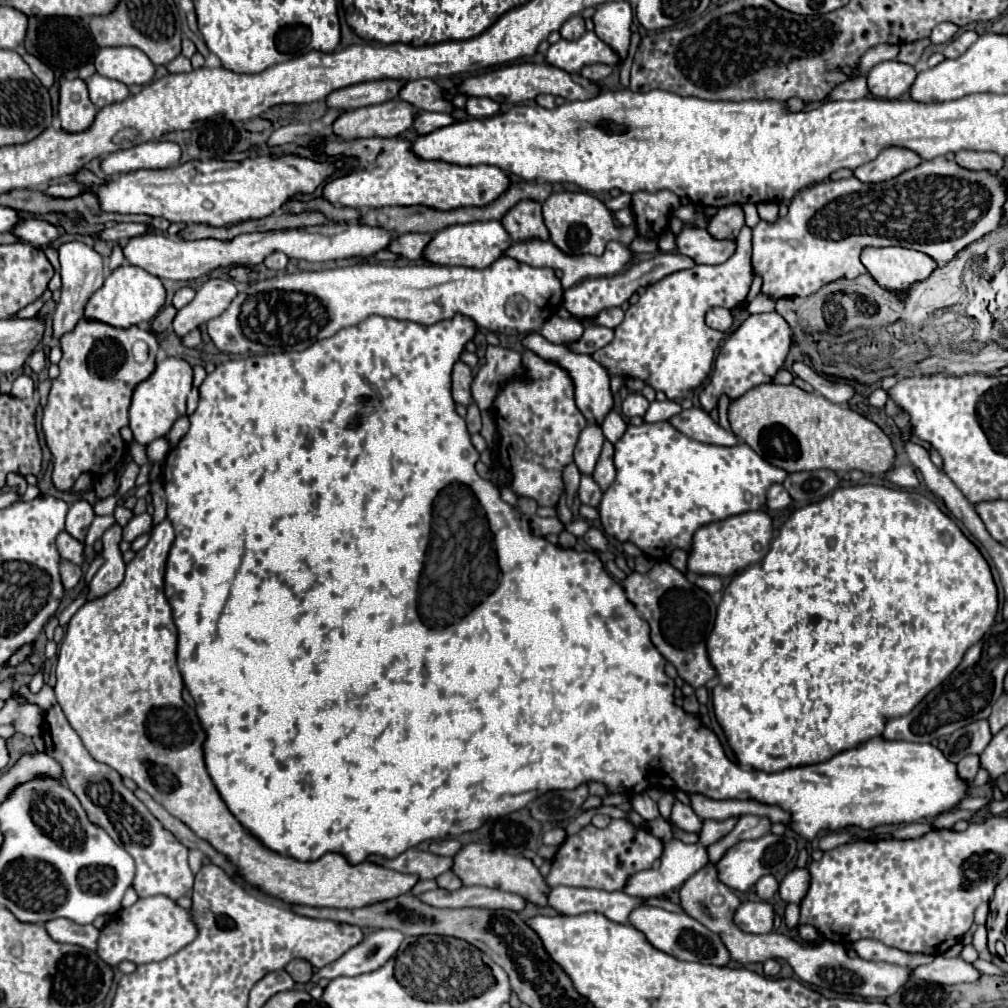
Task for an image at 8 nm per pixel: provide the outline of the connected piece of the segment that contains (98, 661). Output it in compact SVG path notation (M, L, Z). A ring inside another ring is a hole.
M168 519L152 527L152 537L148 545L142 551L138 551L136 557L126 565L124 581L106 597L84 603L68 623L66 637L58 651L58 683L54 691L62 711L66 713L66 719L80 735L84 747L96 761L106 763L112 769L116 769L122 777L132 779L140 789L148 791L174 817L184 821L198 837L210 841L214 849L224 853L238 867L238 871L248 883L260 887L264 893L278 897L284 903L354 909L408 893L418 881L418 877L404 875L368 861L352 865L342 853L324 853L318 861L308 863L284 857L264 847L258 841L258 837L254 837L246 827L242 827L242 823L228 811L226 803L222 801L218 789L214 787L206 771L202 749L206 733L198 721L198 715L182 699L184 683L176 665L178 631L172 621L170 603L164 595L164 571L172 543L174 529Z

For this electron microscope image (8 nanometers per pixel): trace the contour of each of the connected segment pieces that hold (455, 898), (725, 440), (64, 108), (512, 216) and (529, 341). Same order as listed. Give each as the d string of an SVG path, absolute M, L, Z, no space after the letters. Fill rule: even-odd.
M462 887L456 891L434 889L422 893L420 899L432 907L488 907L520 911L526 905L526 901L520 895L488 887Z
M700 407L684 409L682 413L668 419L674 429L684 433L686 437L700 441L700 443L712 443L712 445L736 445L738 439L732 431L724 431L706 411Z
M58 79L60 85L60 105L58 105L58 117L62 121L64 131L84 131L92 125L96 107L88 97L88 87L82 79Z
M520 201L518 205L514 205L514 209L510 209L510 213L506 213L506 217L502 217L500 223L510 233L512 241L528 241L530 237L548 239L542 205L538 201Z
M534 333L534 335L528 335L524 339L524 347L534 351L536 355L540 355L542 359L550 359L554 363L558 363L562 369L566 369L574 381L574 397L576 397L576 405L578 409L582 411L582 415L586 417L588 423L596 423L600 425L604 421L604 417L612 411L614 407L614 397L612 397L612 391L610 391L610 373L604 365L598 365L598 361L594 361L590 355L578 355L578 353L572 353L566 345L556 345L556 343L550 343L546 341L542 335Z

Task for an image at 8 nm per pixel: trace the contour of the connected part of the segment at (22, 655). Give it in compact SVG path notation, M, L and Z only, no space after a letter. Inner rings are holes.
M26 643L26 645L22 645L6 663L4 663L4 667L16 667L16 665L20 665L24 659L28 659L30 657L30 653L32 653L32 643Z

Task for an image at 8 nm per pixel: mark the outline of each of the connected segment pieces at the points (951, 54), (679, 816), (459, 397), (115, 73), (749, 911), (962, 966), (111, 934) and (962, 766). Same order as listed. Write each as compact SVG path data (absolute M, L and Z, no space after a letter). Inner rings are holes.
M964 31L964 33L960 33L958 37L954 37L954 39L946 45L944 57L948 57L948 59L960 57L976 39L978 39L978 33L976 33L976 31Z
M676 801L672 807L670 823L674 823L674 827L678 827L684 833L700 833L702 831L702 819L692 811L692 807L682 805L680 801Z
M456 361L454 369L452 369L452 399L456 403L460 403L460 405L472 403L470 383L472 383L472 369L466 363Z
M104 47L94 59L96 73L124 85L146 85L154 77L152 61L136 47Z
M766 901L742 903L734 921L746 933L770 933L774 927L774 907Z
M936 955L932 963L920 965L914 969L914 979L924 979L940 985L958 985L958 983L970 983L976 981L980 973L960 957L946 959L942 955Z
M156 895L138 899L132 905L132 917L122 917L122 915L112 917L108 925L100 931L96 953L110 967L116 967L122 961L132 961L136 965L142 965L150 961L162 961L174 955L178 949L194 941L194 937L198 937L198 929L194 929L194 921L190 921L190 911L182 909L176 901L164 895Z
M968 755L968 757L964 757L956 767L958 767L958 777L964 779L966 783L972 783L974 777L976 777L976 773L978 773L978 769L980 769L980 765L978 765L978 755Z

